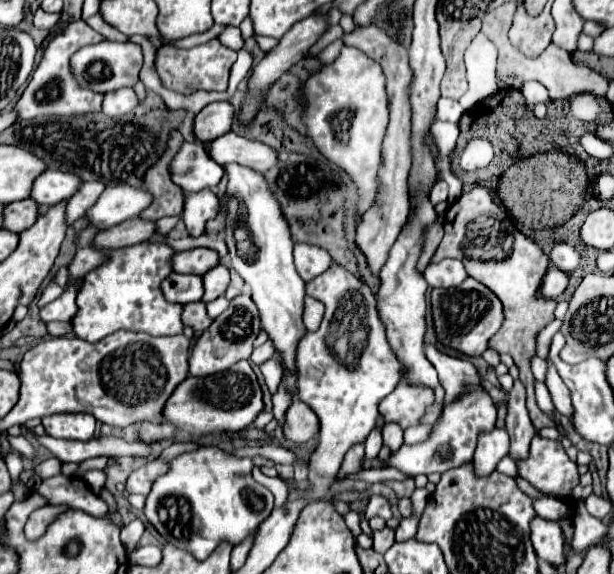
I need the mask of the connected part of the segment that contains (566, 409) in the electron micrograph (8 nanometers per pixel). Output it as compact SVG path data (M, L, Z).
M549 361L549 373L547 373L545 385L547 385L549 391L551 391L551 397L553 397L553 403L555 403L557 411L559 411L561 415L565 415L565 417L571 419L571 417L573 417L571 393L569 393L569 389L567 389L567 385L561 381L561 377L557 375L557 371L555 371L555 367L551 365L551 361Z

